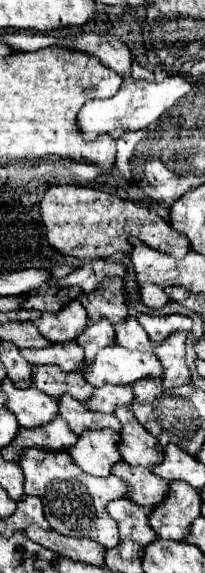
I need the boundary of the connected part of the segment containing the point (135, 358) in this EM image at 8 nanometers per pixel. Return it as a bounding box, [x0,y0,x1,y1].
[82,344,162,386]

